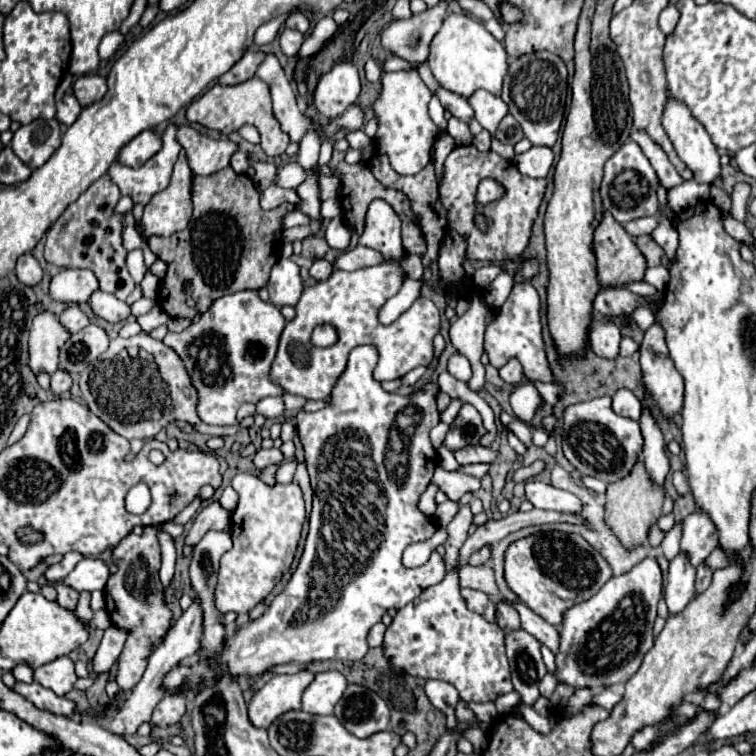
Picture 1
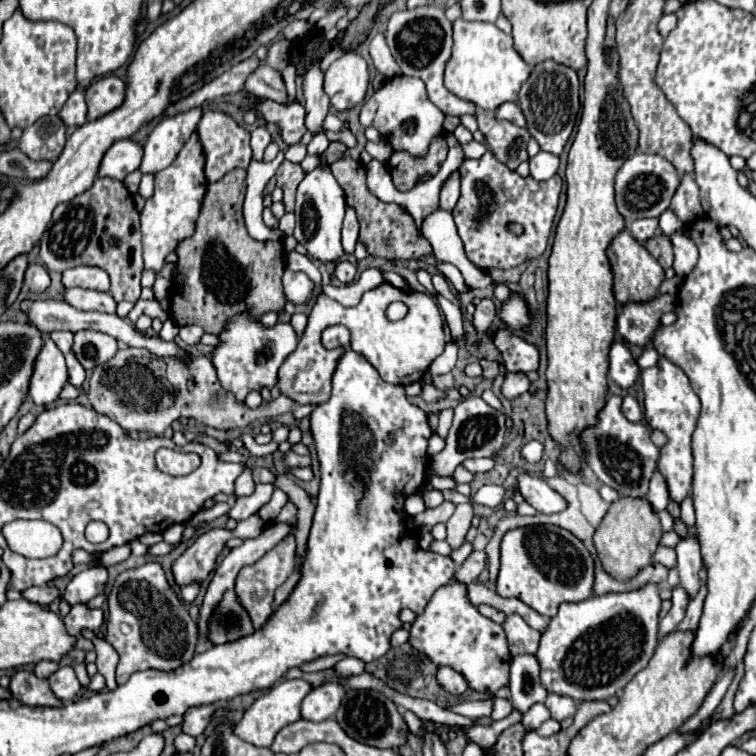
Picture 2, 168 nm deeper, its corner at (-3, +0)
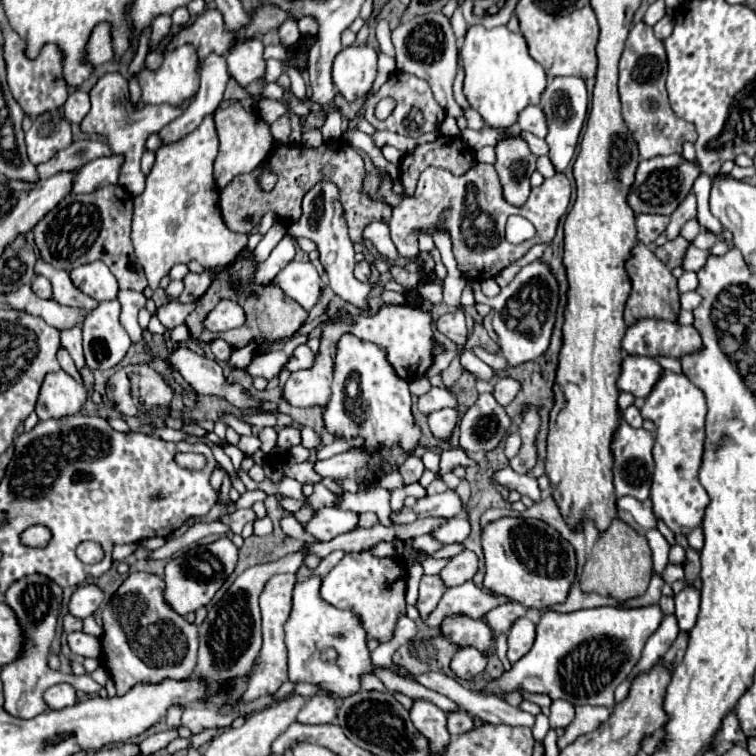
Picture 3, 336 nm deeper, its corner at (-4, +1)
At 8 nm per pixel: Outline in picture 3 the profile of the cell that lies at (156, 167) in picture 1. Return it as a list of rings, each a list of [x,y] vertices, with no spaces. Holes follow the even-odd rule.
[[[209,53],[201,69],[201,89],[197,93],[197,99],[187,107],[187,111],[181,117],[177,117],[173,123],[165,125],[159,131],[163,143],[171,143],[173,139],[185,137],[201,123],[205,115],[213,113],[223,99],[227,81],[229,81],[229,71],[225,57],[217,53]]]

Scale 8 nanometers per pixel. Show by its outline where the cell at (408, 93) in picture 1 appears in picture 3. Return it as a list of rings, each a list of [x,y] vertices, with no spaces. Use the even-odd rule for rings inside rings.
[[[395,71],[395,75],[391,75],[387,79],[385,85],[381,85],[379,91],[371,93],[365,97],[365,119],[375,127],[375,129],[387,129],[387,131],[395,131],[395,133],[401,133],[401,135],[407,135],[407,137],[421,137],[423,133],[431,133],[435,129],[441,127],[443,119],[445,119],[445,111],[441,105],[437,105],[437,101],[433,99],[433,93],[431,93],[431,87],[427,81],[415,77],[415,75],[409,75],[409,73],[403,73],[403,71]],[[383,97],[393,97],[397,101],[397,107],[393,111],[393,115],[385,121],[379,121],[375,115],[373,115],[373,109],[375,105],[383,99]]]

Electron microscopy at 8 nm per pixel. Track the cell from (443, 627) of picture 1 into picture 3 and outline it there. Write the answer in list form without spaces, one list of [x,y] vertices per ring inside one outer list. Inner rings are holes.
[[[465,615],[449,617],[441,625],[441,631],[445,637],[449,637],[451,643],[459,647],[481,647],[485,653],[491,653],[495,647],[493,631],[479,619],[469,619]]]

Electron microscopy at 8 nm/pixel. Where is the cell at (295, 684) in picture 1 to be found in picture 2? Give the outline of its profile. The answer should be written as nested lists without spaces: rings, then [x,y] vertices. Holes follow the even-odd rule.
[[[280,680],[280,682],[276,682],[266,694],[262,694],[244,712],[242,720],[234,728],[236,736],[240,736],[242,740],[248,740],[250,744],[256,744],[256,746],[270,746],[280,728],[284,728],[290,722],[300,720],[300,704],[310,690],[312,690],[312,686],[306,680]]]

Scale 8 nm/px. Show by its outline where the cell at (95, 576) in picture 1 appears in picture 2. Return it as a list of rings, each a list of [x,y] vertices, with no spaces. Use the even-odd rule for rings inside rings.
[[[104,566],[86,568],[86,570],[74,574],[74,578],[70,580],[70,584],[64,590],[64,598],[70,604],[88,602],[94,596],[98,596],[100,592],[104,592],[106,582],[108,582],[108,572]]]

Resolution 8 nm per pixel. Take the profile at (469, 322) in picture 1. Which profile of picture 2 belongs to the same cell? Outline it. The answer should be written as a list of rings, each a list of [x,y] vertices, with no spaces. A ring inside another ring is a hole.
[[[482,298],[480,304],[476,304],[476,310],[474,310],[474,318],[472,318],[472,324],[474,324],[474,330],[476,330],[476,338],[480,340],[488,328],[492,326],[492,320],[494,320],[494,302],[490,298]]]

